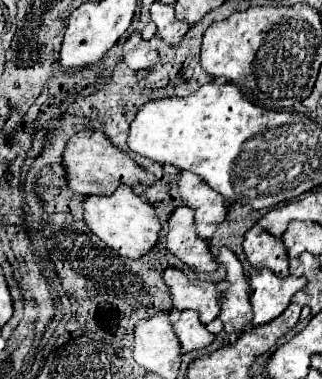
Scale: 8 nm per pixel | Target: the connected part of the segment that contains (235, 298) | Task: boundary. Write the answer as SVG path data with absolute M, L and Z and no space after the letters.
M220 247L216 259L226 269L224 283L228 283L228 287L222 289L222 295L220 295L218 317L222 319L226 333L240 335L250 327L250 301L246 295L244 269L230 247Z

